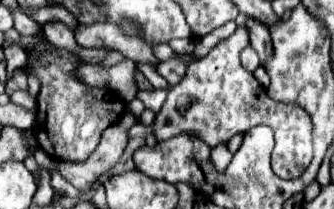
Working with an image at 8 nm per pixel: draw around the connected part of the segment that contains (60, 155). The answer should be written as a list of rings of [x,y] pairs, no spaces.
[[[30,48],[32,58],[30,66],[34,74],[40,78],[40,94],[38,94],[38,120],[32,128],[38,146],[52,156],[54,160],[64,162],[84,162],[100,144],[102,132],[116,124],[120,114],[124,114],[124,102],[116,98],[106,88],[90,88],[78,82],[72,76],[72,70],[84,64],[76,54],[68,50],[46,50],[46,48]]]

